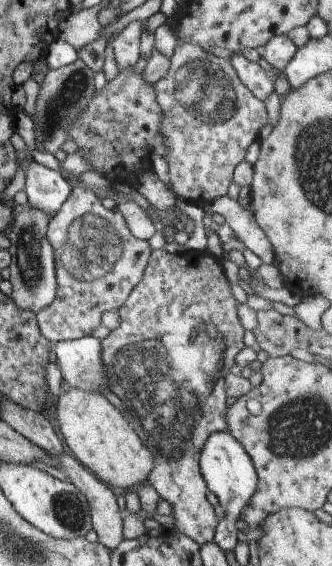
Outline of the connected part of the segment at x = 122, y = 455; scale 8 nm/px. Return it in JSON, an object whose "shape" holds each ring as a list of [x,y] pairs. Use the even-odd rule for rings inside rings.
{"shape":[[[80,389],[60,392],[54,420],[73,457],[105,485],[132,490],[146,483],[154,468],[154,453],[143,444],[138,430],[102,395]]]}

